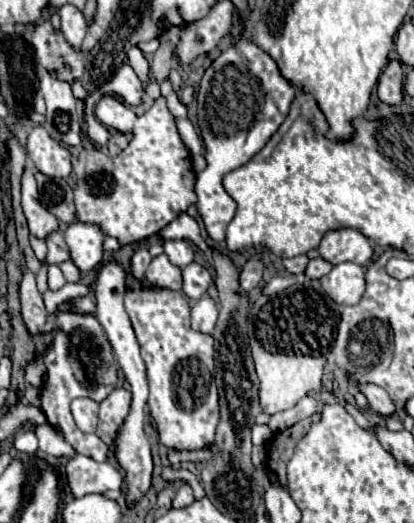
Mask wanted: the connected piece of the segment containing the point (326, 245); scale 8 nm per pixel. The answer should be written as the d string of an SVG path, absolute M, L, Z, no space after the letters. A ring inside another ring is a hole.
M339 228L323 236L319 244L319 254L331 264L355 262L359 266L365 266L373 256L373 246L371 240L363 236L359 230Z

